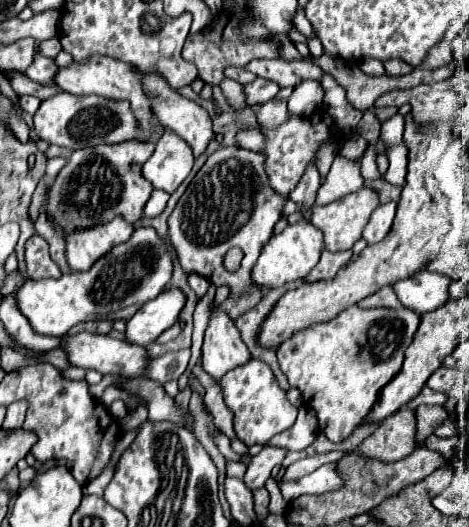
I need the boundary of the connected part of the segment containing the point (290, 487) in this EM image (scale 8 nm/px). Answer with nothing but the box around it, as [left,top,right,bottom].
[278,463,344,503]

